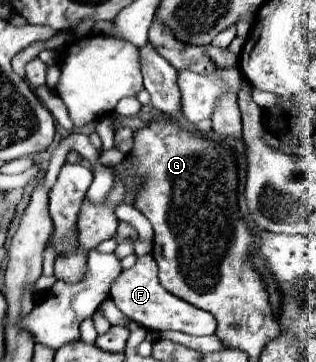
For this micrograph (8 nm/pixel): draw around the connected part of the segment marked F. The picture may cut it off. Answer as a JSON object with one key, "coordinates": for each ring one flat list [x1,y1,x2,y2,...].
{"coordinates":[[151,254,139,256,137,262,129,270,121,272,121,276,115,280,115,286,111,286,111,300,127,318,143,324,151,332,179,330,179,332,193,334,193,336,205,336,205,334,215,332,213,314,207,314,207,312,191,306,189,302,173,296,159,284,157,262,153,260]]}

